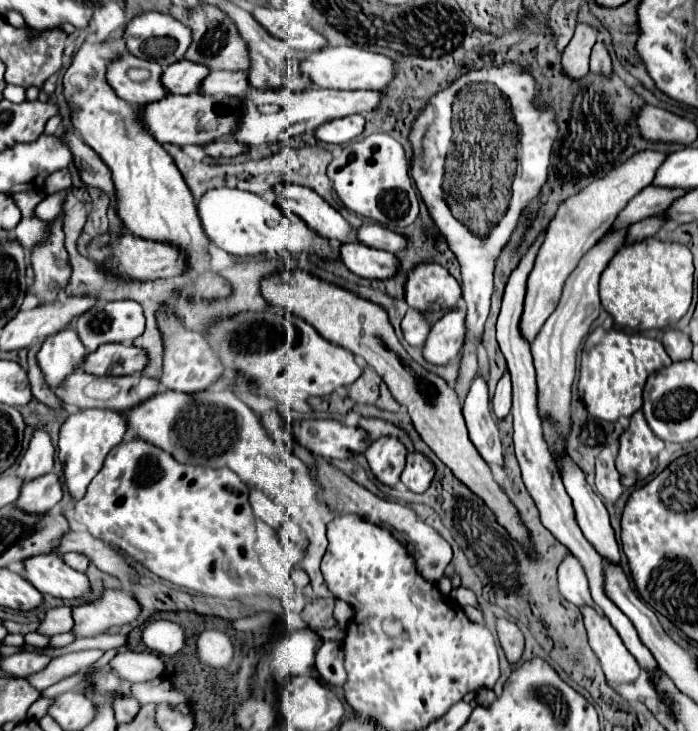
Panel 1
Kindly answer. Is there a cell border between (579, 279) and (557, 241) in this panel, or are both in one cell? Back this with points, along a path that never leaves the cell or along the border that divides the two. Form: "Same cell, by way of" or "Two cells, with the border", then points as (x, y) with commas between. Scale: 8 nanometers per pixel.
Two cells, with the border (554, 310), (556, 310), (557, 305), (560, 303), (566, 280), (578, 267), (582, 256), (592, 246), (595, 246), (601, 238)

